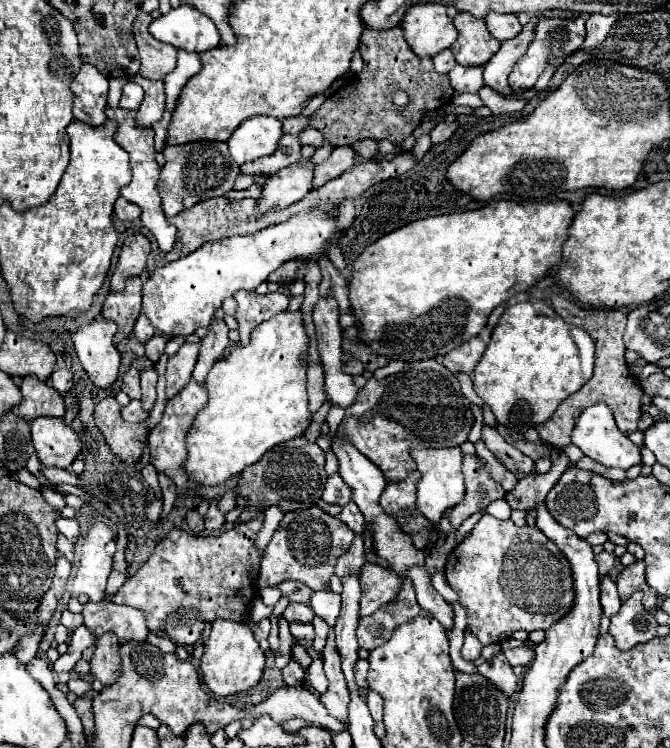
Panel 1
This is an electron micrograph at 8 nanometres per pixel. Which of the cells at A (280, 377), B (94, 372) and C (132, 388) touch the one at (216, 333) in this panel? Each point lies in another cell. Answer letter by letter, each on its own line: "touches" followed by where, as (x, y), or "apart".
A: touches (212, 367)
B: apart
C: apart

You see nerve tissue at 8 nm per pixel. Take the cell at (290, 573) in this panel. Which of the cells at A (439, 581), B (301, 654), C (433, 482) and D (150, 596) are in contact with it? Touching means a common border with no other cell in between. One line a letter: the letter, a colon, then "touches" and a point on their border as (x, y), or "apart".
A: apart
B: apart
C: apart
D: touches (258, 572)

